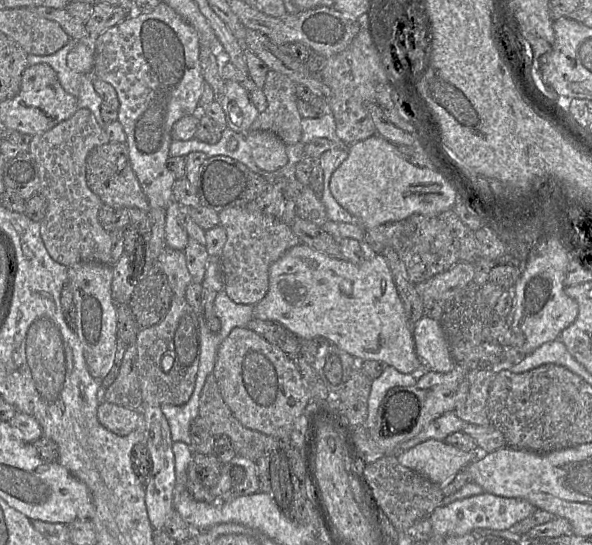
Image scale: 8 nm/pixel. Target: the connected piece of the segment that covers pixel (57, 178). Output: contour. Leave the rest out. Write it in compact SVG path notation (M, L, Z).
M82 107L69 119L33 136L30 141L29 152L39 171L38 194L47 203L45 217L40 221L40 236L51 258L66 267L88 261L112 264L110 233L98 220L103 203L86 181L86 158L89 152L108 142L110 140L105 130L92 112Z

